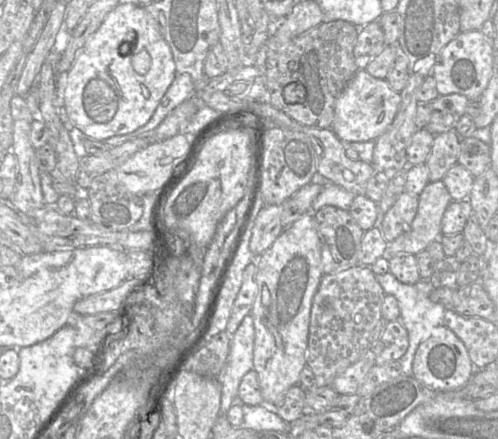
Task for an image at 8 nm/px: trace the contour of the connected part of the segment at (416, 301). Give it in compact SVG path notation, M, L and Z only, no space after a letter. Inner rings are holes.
M390 272L376 275L376 279L387 295L393 295L399 304L400 322L408 333L409 345L405 354L398 360L402 373L413 376L413 360L418 346L426 341L437 326L443 325L443 318L447 308L429 299L430 293L435 289L428 279L421 279L415 284L404 284L398 281Z

